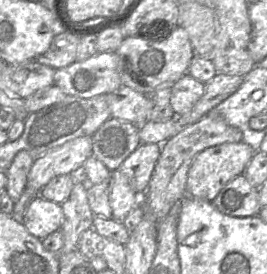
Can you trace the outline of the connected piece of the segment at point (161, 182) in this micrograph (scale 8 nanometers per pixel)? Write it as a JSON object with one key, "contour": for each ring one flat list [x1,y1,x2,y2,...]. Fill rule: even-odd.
{"contour":[[213,109,198,121,186,126,176,135,162,144,161,154,155,165,149,185,141,195,141,205,149,211,156,222,163,219,177,200,182,200,186,194,188,170,195,156,204,149,226,142,239,142,242,132,229,125,221,116,214,114]]}

